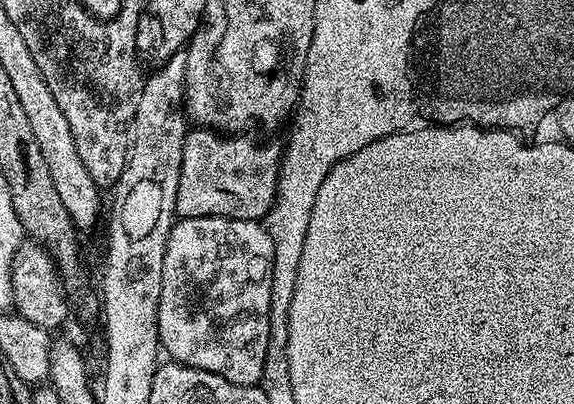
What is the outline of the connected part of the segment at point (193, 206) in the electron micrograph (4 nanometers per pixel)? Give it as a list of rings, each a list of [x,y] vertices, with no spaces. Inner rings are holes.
[[[209,128],[187,133],[180,160],[180,184],[176,188],[175,215],[178,218],[239,218],[262,220],[278,197],[278,169],[282,167],[283,147],[274,142],[253,142],[250,136],[231,136]]]

